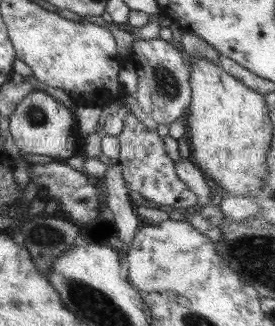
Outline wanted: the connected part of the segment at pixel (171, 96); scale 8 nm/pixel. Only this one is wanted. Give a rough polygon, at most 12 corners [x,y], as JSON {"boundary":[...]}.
{"boundary":[[134,39],[133,93],[158,125],[187,116],[190,66],[171,40]]}

